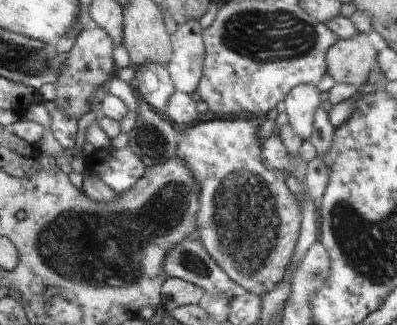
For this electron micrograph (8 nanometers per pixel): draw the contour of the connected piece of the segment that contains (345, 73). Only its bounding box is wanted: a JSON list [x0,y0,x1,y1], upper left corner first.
[324,33,377,88]

